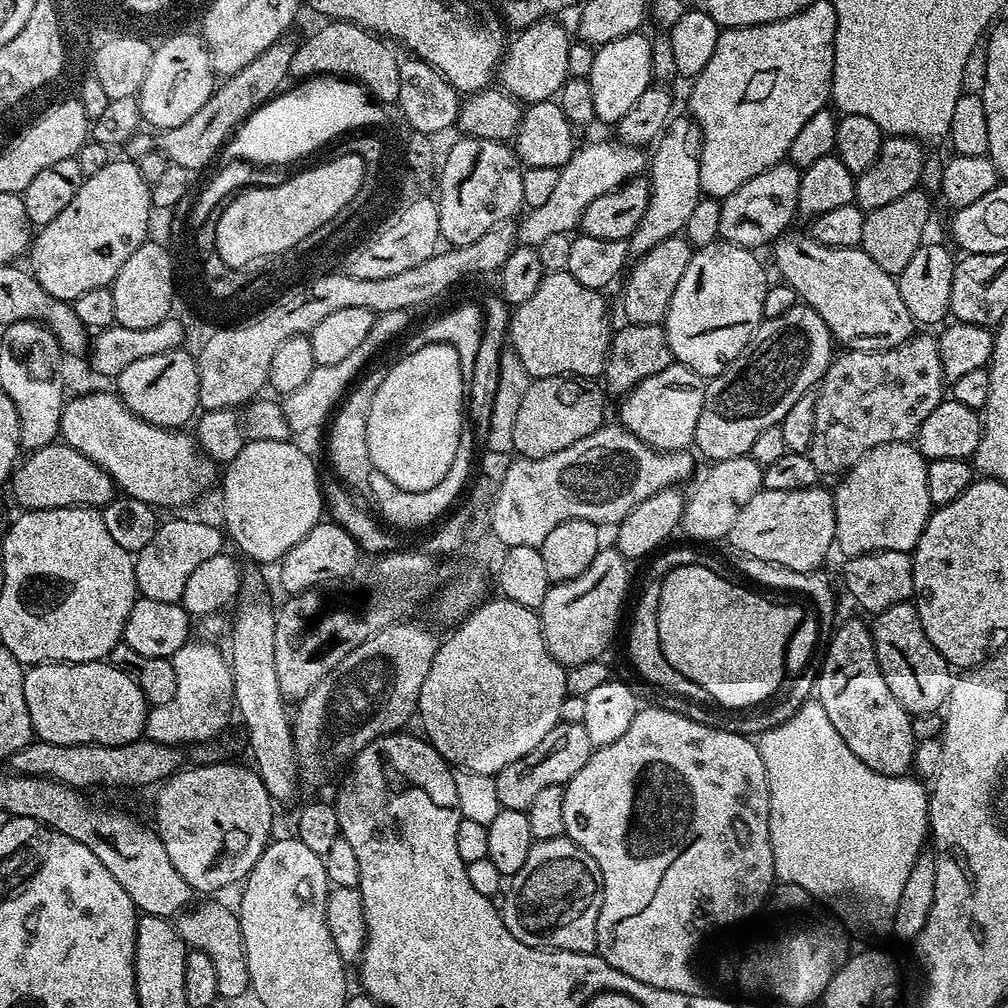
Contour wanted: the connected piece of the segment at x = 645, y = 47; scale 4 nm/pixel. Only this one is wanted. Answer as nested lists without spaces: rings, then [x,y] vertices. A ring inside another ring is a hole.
[[[632,32],[629,36],[614,38],[614,42],[606,42],[596,48],[594,66],[590,66],[587,76],[590,95],[594,100],[594,117],[608,126],[614,126],[622,118],[622,114],[630,111],[630,106],[646,94],[649,84],[653,83],[652,75],[652,42],[640,32]]]

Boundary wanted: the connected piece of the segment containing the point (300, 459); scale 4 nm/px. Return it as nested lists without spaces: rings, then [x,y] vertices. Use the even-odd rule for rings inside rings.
[[[291,439],[275,440],[274,442],[262,442],[261,440],[248,440],[242,446],[242,450],[230,461],[222,472],[222,484],[224,480],[224,524],[227,535],[249,556],[252,560],[257,560],[260,564],[275,565],[286,554],[286,550],[290,550],[290,546],[294,546],[298,542],[302,542],[302,538],[306,538],[306,534],[310,534],[310,530],[316,524],[319,524],[325,515],[324,495],[320,492],[321,473],[316,473],[317,461],[313,457],[302,454],[302,450],[298,450],[298,446],[292,443]]]

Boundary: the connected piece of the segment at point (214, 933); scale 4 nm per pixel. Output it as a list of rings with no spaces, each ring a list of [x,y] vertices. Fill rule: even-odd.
[[[198,904],[180,913],[175,921],[176,929],[189,949],[207,954],[210,962],[214,962],[214,970],[218,970],[220,996],[223,999],[236,1000],[250,988],[246,946],[239,915],[233,909],[231,912],[224,904]]]

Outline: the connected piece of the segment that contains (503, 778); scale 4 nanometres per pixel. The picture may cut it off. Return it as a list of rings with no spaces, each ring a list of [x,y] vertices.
[[[556,724],[554,730],[550,730],[550,734],[546,734],[546,738],[542,738],[542,742],[530,750],[530,754],[522,754],[518,762],[510,762],[510,766],[496,773],[500,807],[527,812],[530,802],[534,802],[534,797],[546,790],[546,786],[565,785],[570,778],[574,778],[574,774],[586,766],[593,751],[583,724]]]

